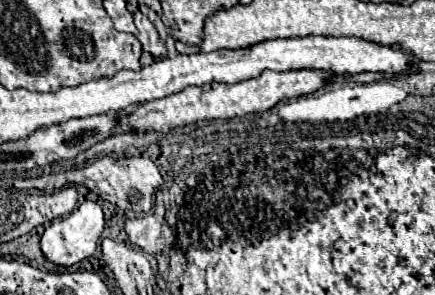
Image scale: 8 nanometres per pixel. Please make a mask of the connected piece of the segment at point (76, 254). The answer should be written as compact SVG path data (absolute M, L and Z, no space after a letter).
M84 201L70 215L58 217L58 219L54 219L46 227L46 231L44 231L42 239L40 239L40 249L42 249L44 257L50 263L70 267L74 263L80 263L82 259L94 255L102 229L104 229L104 213L102 213L102 207L98 203L94 203L94 201Z

